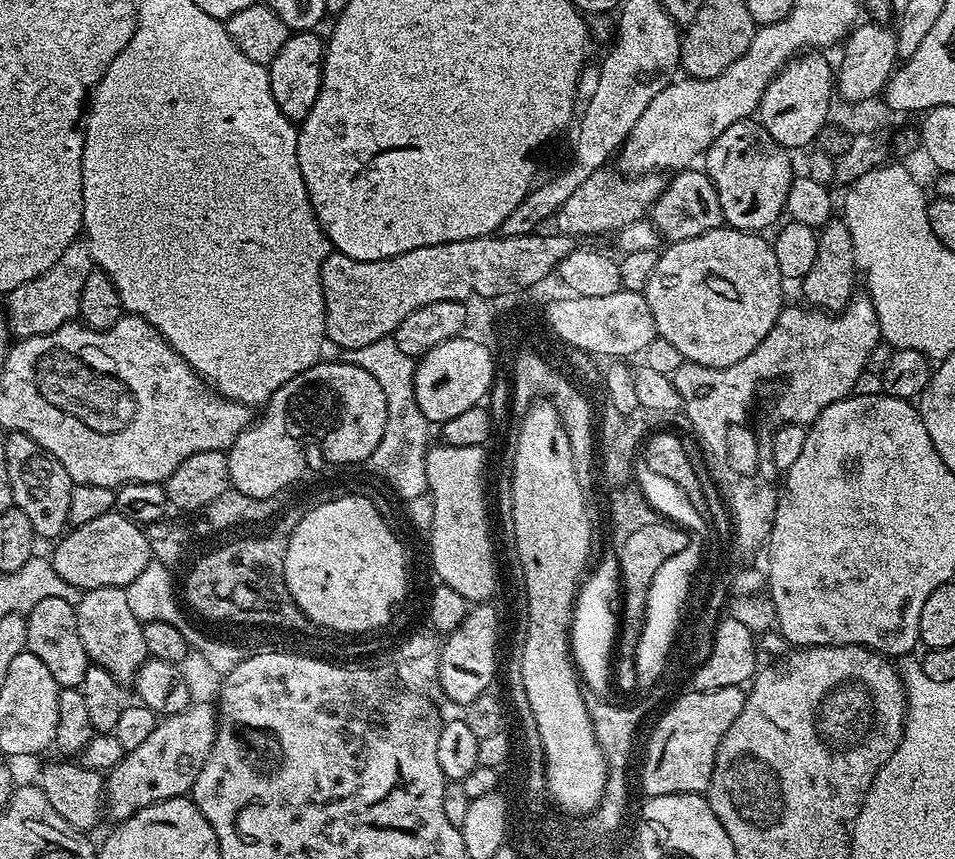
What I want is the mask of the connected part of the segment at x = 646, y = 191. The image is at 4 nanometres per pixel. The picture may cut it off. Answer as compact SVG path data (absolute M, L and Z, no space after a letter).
M605 166L590 174L590 178L586 178L586 182L582 182L582 186L578 186L578 190L574 190L566 202L562 202L554 217L555 231L559 235L579 238L602 232L616 234L621 228L643 220L651 213L652 204L664 192L665 177L660 174L615 176L610 169Z

